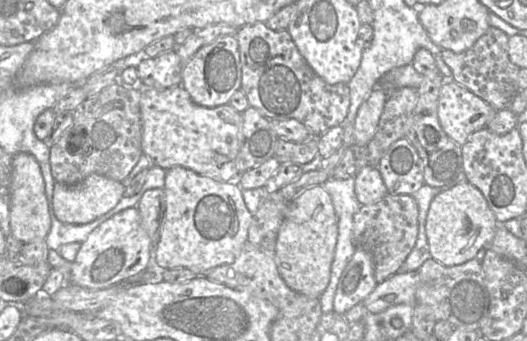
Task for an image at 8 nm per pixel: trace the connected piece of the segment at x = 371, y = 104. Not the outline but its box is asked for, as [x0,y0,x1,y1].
[354,87,388,146]

